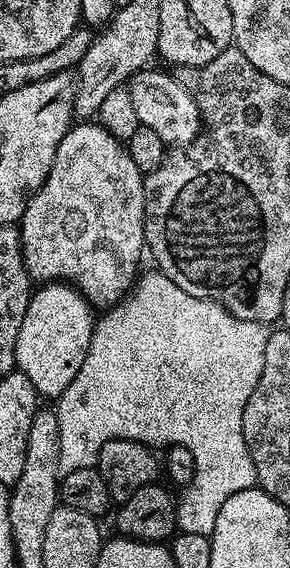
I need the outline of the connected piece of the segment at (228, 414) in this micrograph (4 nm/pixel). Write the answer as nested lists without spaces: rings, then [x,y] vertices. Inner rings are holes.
[[[152,269],[149,275],[143,275],[141,274],[135,280],[134,290],[131,294],[118,306],[115,306],[111,310],[113,312],[106,316],[101,323],[99,320],[95,324],[92,340],[86,353],[86,361],[82,361],[82,369],[78,369],[78,377],[74,377],[74,381],[70,381],[70,385],[60,395],[58,406],[55,408],[60,430],[60,448],[58,449],[60,473],[63,476],[66,473],[74,473],[74,469],[96,467],[102,445],[106,445],[106,441],[111,439],[133,439],[135,443],[145,445],[153,445],[152,443],[182,445],[186,449],[190,449],[190,453],[194,453],[195,482],[198,487],[200,483],[200,499],[192,499],[189,503],[177,502],[176,526],[180,531],[186,533],[202,533],[211,536],[214,521],[218,521],[218,509],[222,509],[222,505],[226,505],[226,497],[247,487],[257,486],[252,452],[248,450],[246,437],[242,433],[242,413],[246,409],[246,401],[250,401],[250,393],[254,393],[254,389],[258,385],[258,377],[262,377],[262,365],[264,364],[269,332],[263,323],[236,319],[221,303],[215,303],[212,299],[194,297],[190,293],[186,293],[186,289],[178,289],[178,285],[174,285],[174,281],[170,281],[170,277],[166,277],[164,272],[159,269]]]

